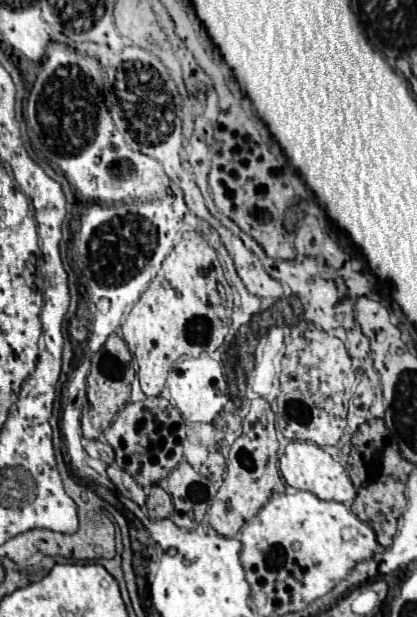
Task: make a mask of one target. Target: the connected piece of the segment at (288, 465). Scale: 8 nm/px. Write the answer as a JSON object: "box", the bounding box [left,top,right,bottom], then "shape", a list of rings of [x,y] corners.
{"box":[280,443,356,503],"shape":[[[288,443],[280,457],[280,471],[286,479],[286,483],[294,489],[300,491],[310,491],[316,497],[324,501],[340,501],[340,503],[350,503],[356,497],[356,489],[348,477],[348,473],[336,463],[324,449],[320,449],[314,443]]]}

